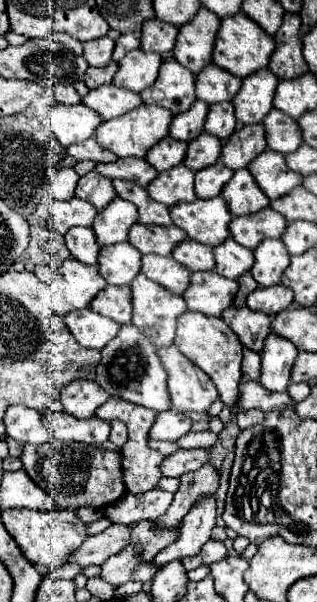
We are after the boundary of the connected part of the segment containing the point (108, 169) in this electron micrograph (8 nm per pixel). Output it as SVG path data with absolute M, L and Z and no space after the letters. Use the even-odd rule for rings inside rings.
M118 158L116 162L110 162L110 164L96 164L96 172L112 180L114 178L130 180L144 188L158 176L158 170L154 170L142 158Z

